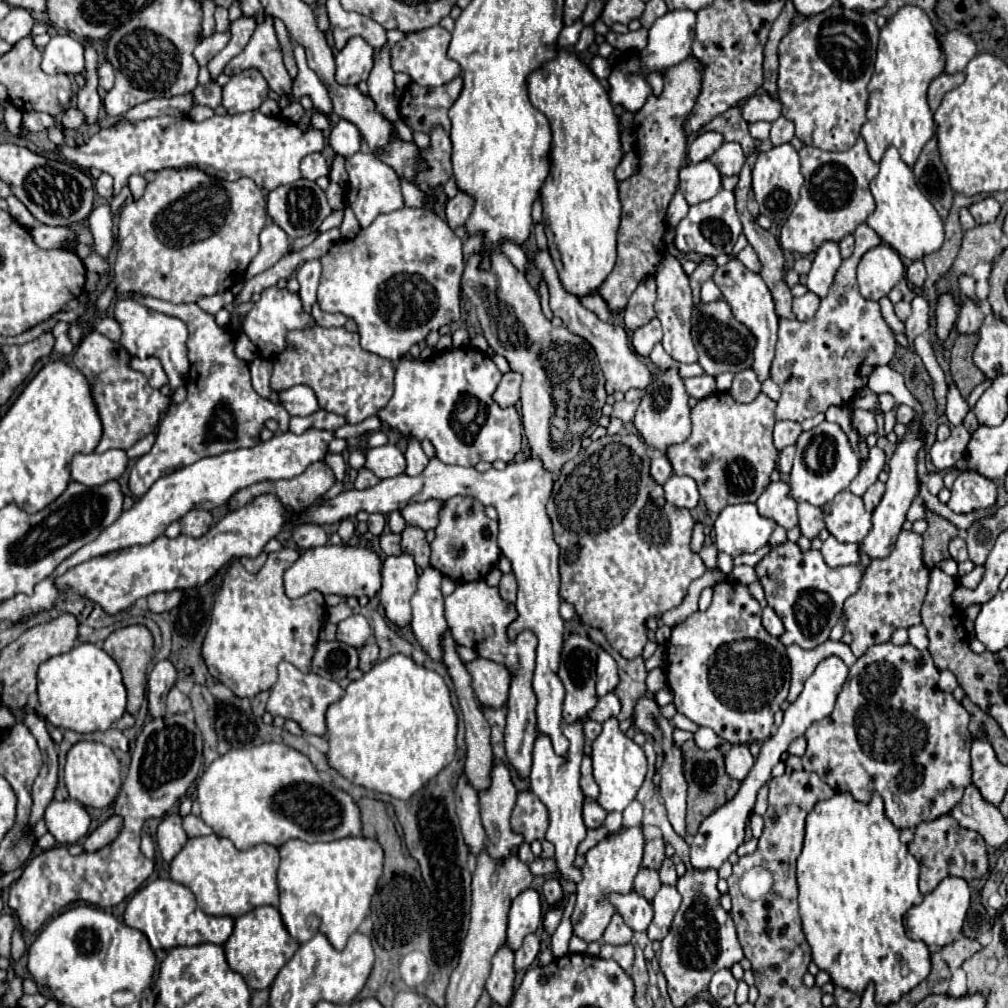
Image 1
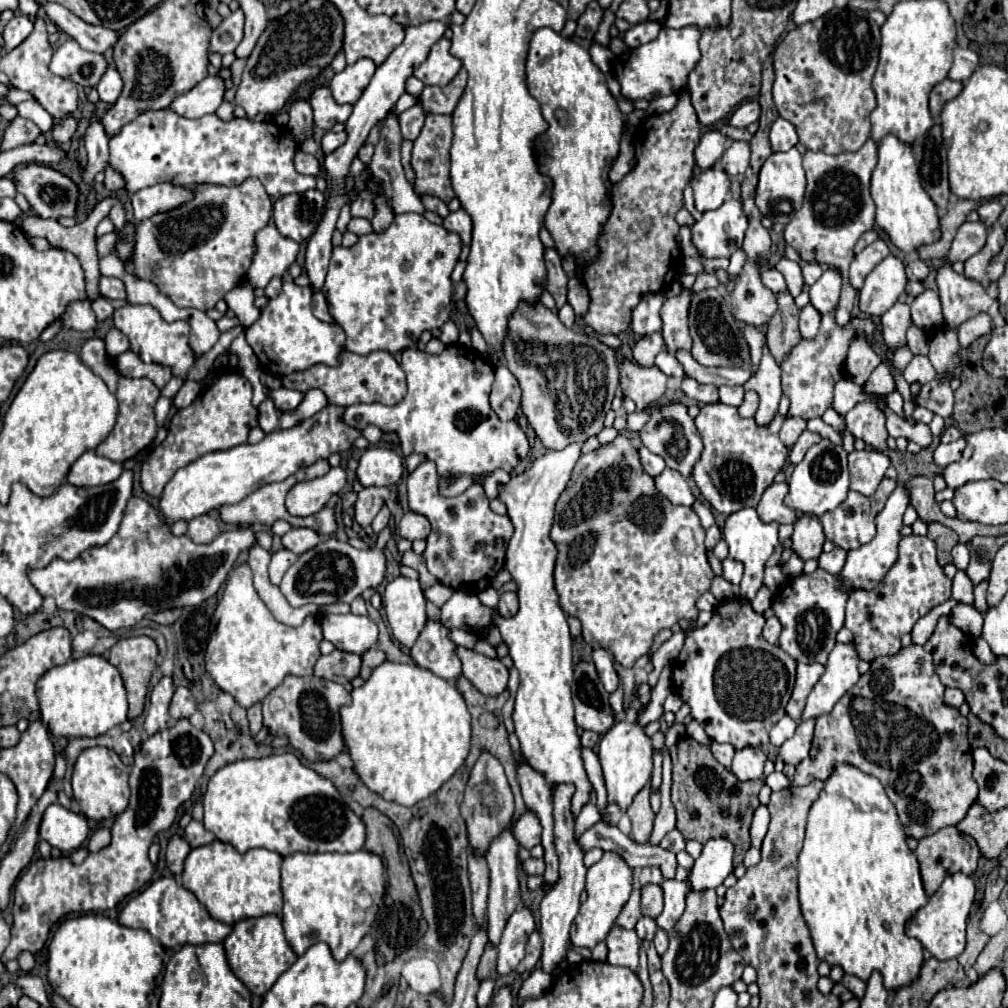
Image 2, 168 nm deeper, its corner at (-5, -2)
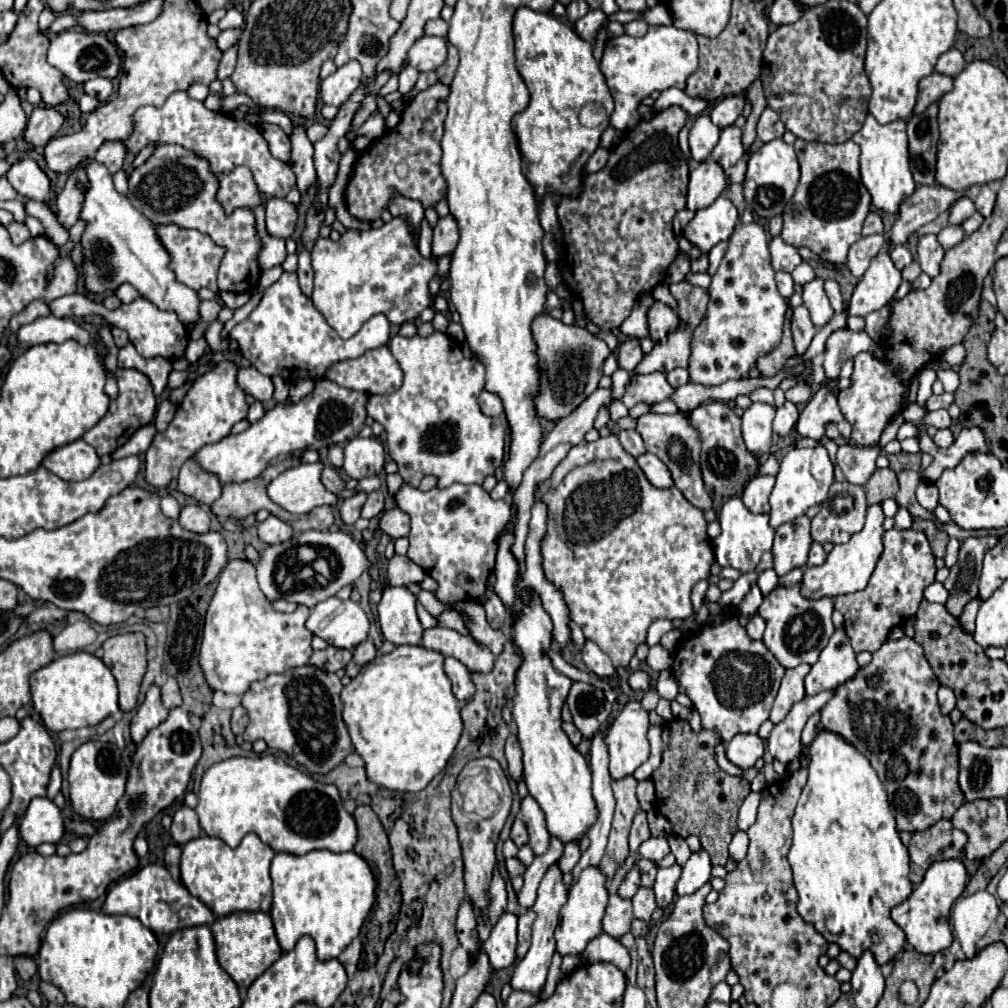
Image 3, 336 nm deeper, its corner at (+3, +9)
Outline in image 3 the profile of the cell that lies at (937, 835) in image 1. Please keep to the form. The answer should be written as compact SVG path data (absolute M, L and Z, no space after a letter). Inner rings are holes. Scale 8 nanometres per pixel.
M940 820L924 832L914 832L908 844L910 852L910 882L918 886L924 878L928 866L936 860L950 860L960 858L966 846L966 834L956 830L950 820Z

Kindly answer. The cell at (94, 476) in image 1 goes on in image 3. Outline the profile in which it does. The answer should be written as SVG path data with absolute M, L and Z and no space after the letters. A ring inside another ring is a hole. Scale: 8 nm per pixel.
M80 438L54 448L50 454L46 454L42 466L62 480L86 480L100 466L100 458L96 450L92 450L92 446Z

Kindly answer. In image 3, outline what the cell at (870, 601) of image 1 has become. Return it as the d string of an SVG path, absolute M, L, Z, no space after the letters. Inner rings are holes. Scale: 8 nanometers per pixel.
M886 530L882 538L884 550L864 590L838 596L834 608L844 614L844 630L854 652L876 652L894 626L912 618L922 602L922 592L934 582L936 566L930 544L922 532L916 530Z

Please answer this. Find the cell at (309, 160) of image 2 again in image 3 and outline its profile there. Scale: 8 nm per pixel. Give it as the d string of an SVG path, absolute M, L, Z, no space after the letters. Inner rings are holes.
M260 124L260 130L264 134L264 140L270 146L270 152L274 158L282 160L282 162L290 162L290 152L292 152L292 144L288 140L288 136L274 124Z

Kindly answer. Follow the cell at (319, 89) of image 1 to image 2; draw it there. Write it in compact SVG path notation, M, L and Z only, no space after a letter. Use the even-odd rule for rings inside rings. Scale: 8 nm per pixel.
M316 85L310 93L310 105L314 109L314 125L320 129L332 129L336 123L348 121L352 113L352 105L340 105L334 97L330 87Z

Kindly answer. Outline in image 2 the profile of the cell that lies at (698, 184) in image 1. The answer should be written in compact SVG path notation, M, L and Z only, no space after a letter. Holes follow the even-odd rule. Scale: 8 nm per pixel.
M710 167L706 171L700 171L698 175L692 177L690 181L692 191L694 191L694 201L696 209L700 213L718 209L730 191L730 179L720 167Z

